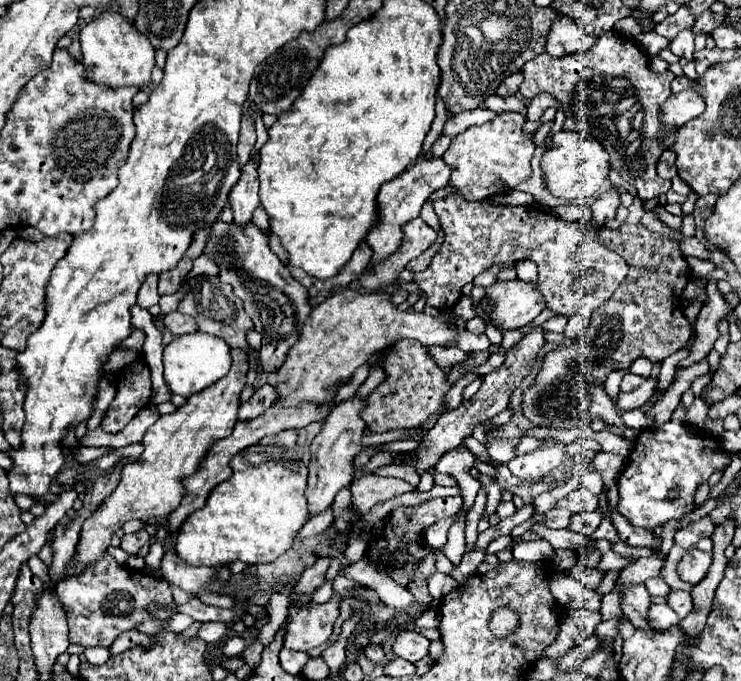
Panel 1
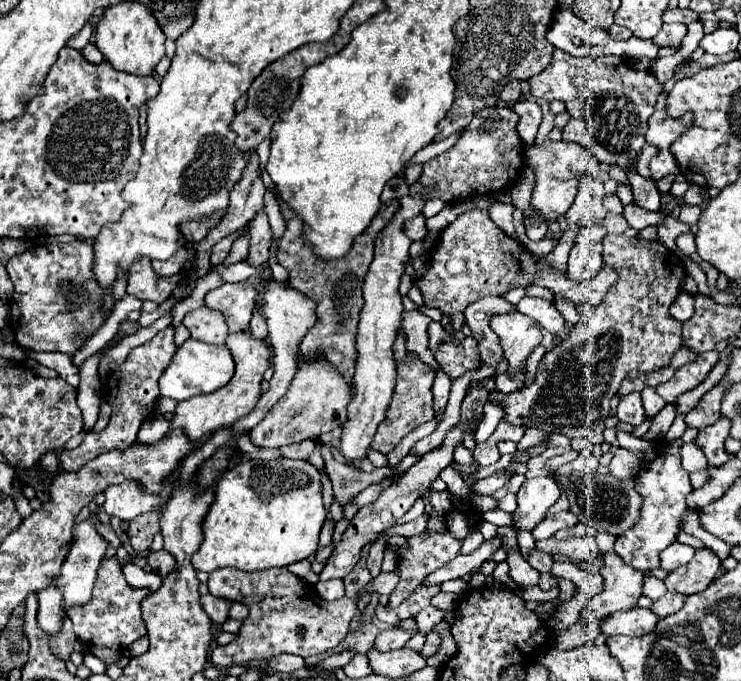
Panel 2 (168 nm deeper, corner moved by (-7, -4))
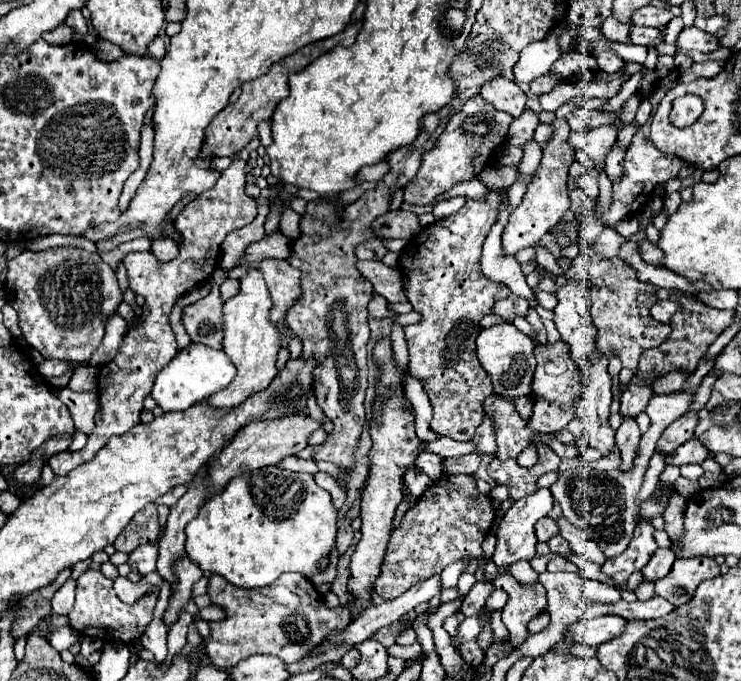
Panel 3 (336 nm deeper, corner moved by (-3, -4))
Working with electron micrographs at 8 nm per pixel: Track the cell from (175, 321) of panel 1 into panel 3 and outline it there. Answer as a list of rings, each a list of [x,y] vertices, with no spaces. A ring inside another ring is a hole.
[[[217,269],[211,276],[212,288],[208,297],[184,307],[182,323],[194,343],[204,343],[212,349],[222,349],[222,299],[220,285],[228,278],[228,273]]]

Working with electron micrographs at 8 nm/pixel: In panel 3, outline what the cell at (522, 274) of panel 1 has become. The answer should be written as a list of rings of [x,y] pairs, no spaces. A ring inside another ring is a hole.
[[[504,199],[498,207],[498,219],[492,225],[492,229],[484,241],[482,259],[480,259],[482,273],[492,281],[500,281],[500,283],[508,285],[514,295],[524,297],[530,303],[530,307],[536,309],[538,301],[534,297],[534,291],[526,285],[526,277],[520,269],[520,263],[514,257],[504,255],[504,249],[502,249],[502,229],[508,223],[509,217],[510,209],[508,209],[508,203]]]

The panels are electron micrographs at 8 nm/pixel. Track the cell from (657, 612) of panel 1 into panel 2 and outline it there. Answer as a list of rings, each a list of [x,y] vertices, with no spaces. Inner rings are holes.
[[[634,607],[632,611],[618,611],[616,615],[608,615],[604,621],[600,621],[600,633],[606,637],[612,635],[640,637],[650,633],[658,621],[660,617],[654,615],[650,609]]]

